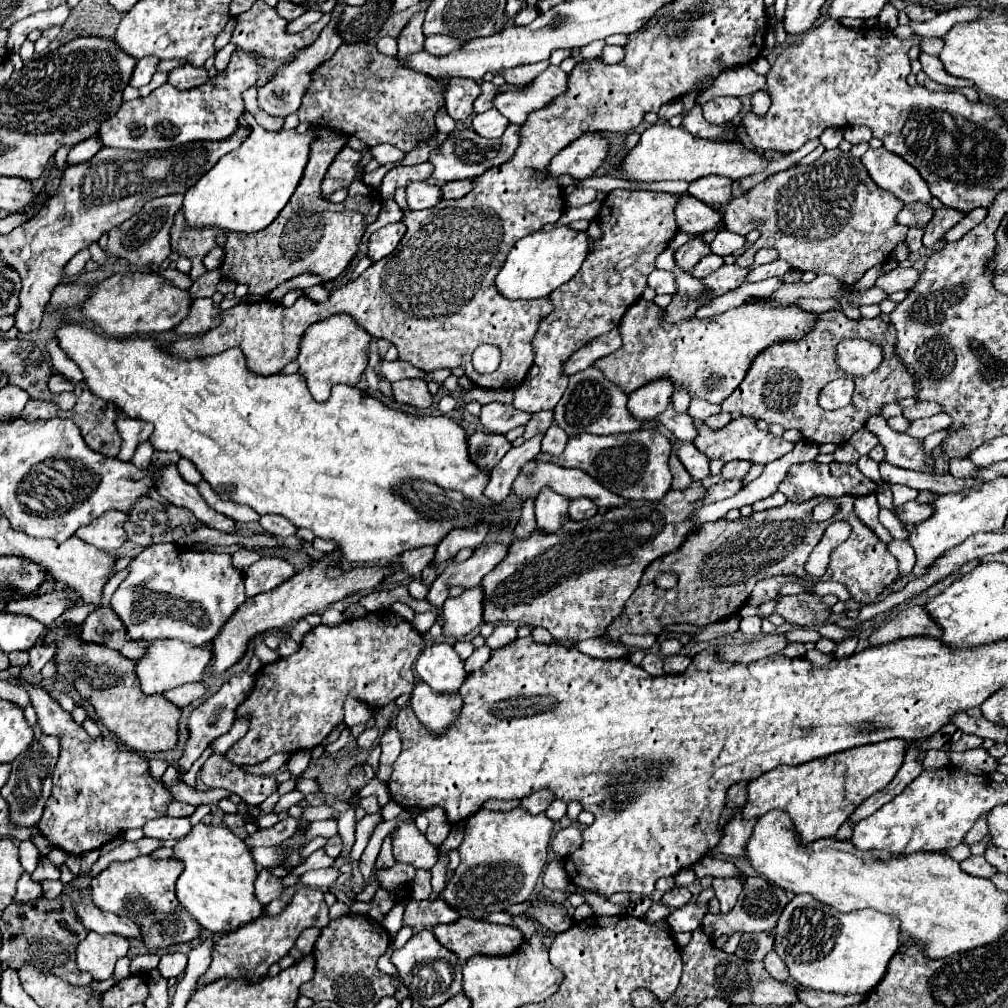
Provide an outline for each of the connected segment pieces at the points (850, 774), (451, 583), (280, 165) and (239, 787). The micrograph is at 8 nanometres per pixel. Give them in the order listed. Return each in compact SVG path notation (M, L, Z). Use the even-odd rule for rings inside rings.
M892 739L892 741L874 743L874 745L852 747L848 751L828 755L826 759L812 759L812 761L802 763L802 765L774 767L772 771L768 771L768 773L764 773L764 775L760 775L748 783L748 801L742 809L742 817L744 819L754 819L754 817L758 819L772 809L782 809L790 815L794 829L802 837L804 845L818 841L818 839L834 837L838 827L848 819L848 815L854 811L856 805L860 805L872 793L884 789L892 781L892 777L896 775L896 771L900 769L900 765L904 761L904 751L906 751L906 741L904 739Z
M492 543L486 547L478 547L474 551L474 555L464 561L464 563L448 563L448 567L438 575L438 579L434 581L434 585L428 591L426 601L440 609L444 605L444 601L450 597L450 589L460 585L464 589L470 587L478 587L480 579L492 571L492 567L496 567L496 563L500 563L500 559L504 559L508 547L500 545L500 543Z
M248 111L242 117L251 126L252 137L248 137L240 151L224 155L184 193L182 211L192 229L218 227L232 233L258 233L276 219L300 181L304 163L308 161L312 131L304 135L298 135L294 129L274 133L262 129Z
M220 753L208 757L200 771L200 777L204 785L232 791L250 805L260 805L277 790L273 776L248 775L238 765L228 763Z

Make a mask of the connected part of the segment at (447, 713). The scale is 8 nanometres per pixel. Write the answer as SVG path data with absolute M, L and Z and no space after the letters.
M418 683L412 691L410 705L420 719L420 723L434 735L446 733L452 723L458 721L462 711L462 697L456 695L436 695L426 683Z

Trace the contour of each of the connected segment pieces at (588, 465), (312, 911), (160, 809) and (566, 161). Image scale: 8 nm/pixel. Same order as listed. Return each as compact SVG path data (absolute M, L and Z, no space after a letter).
M642 427L640 431L598 437L582 433L568 439L564 453L560 455L562 467L578 467L598 479L610 491L624 495L626 499L662 499L670 489L672 475L668 469L668 459L672 455L672 443L656 429Z
M304 887L294 893L292 901L284 907L282 913L278 913L274 917L254 919L254 921L226 933L224 937L220 937L220 941L216 943L216 951L214 951L214 959L208 969L208 975L204 975L204 983L200 983L200 985L206 985L224 975L230 979L242 977L242 973L240 973L242 967L252 973L252 977L248 977L250 981L258 981L260 977L266 975L266 971L272 963L276 963L280 957L284 957L294 947L294 941L298 939L302 929L306 929L306 927L322 929L328 925L328 921L330 921L328 905L324 903L322 891Z
M28 687L28 695L42 733L60 737L60 757L54 767L52 795L38 823L38 829L54 847L72 855L82 855L112 841L120 831L144 827L146 821L166 815L172 795L162 781L150 777L148 759L144 755L122 749L116 741L106 737L92 739L46 689Z
M586 133L572 141L568 147L564 147L562 151L558 151L546 165L546 171L554 177L572 175L576 179L586 179L594 175L600 161L606 157L606 151L608 141L602 135Z

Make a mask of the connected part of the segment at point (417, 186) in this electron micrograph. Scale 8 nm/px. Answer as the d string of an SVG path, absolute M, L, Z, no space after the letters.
M426 181L410 183L406 187L406 197L408 197L410 209L428 209L428 207L434 207L442 199L442 189Z

